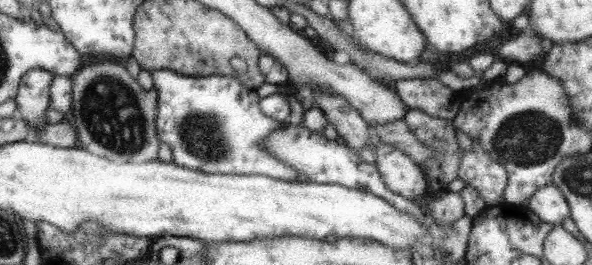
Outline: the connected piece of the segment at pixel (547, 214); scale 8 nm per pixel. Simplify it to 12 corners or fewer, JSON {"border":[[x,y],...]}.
{"border":[[553,183],[540,187],[528,209],[544,222],[570,217],[568,200]]}

